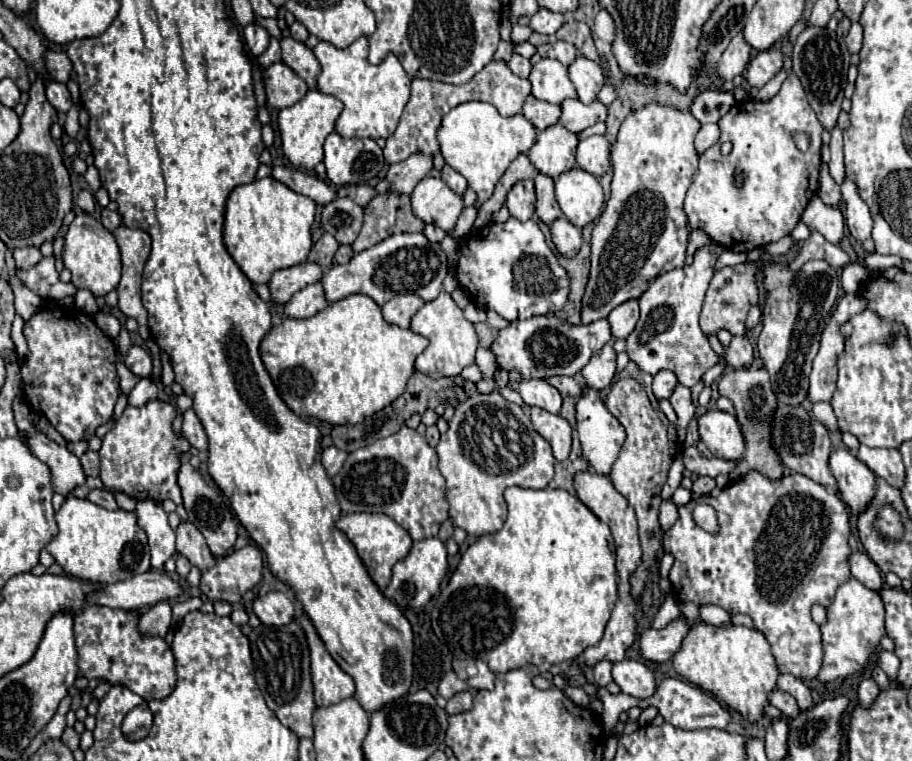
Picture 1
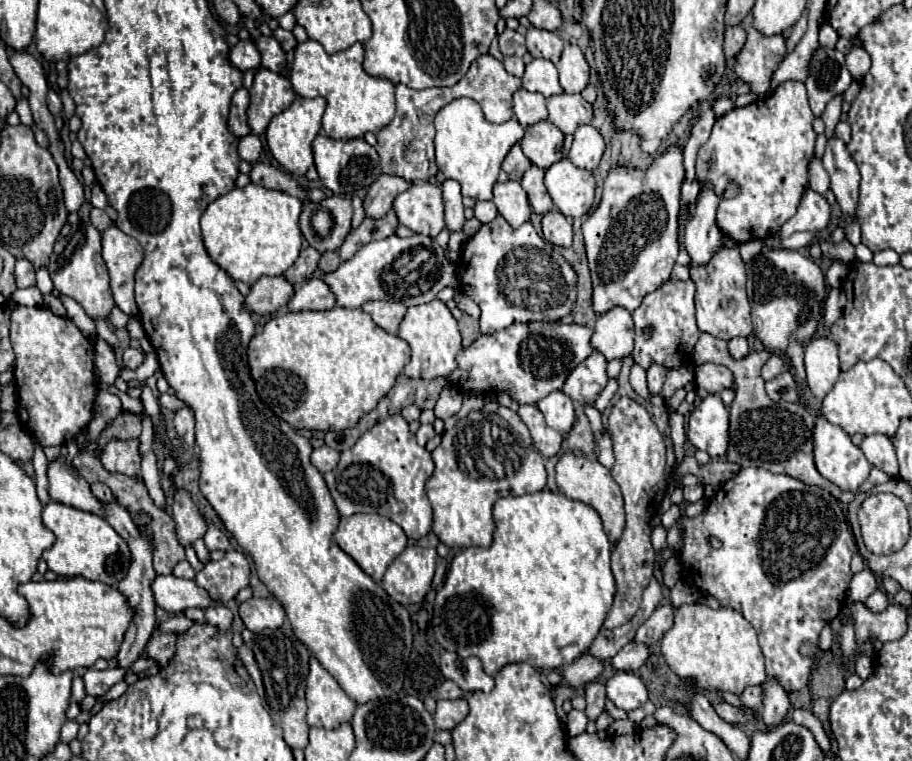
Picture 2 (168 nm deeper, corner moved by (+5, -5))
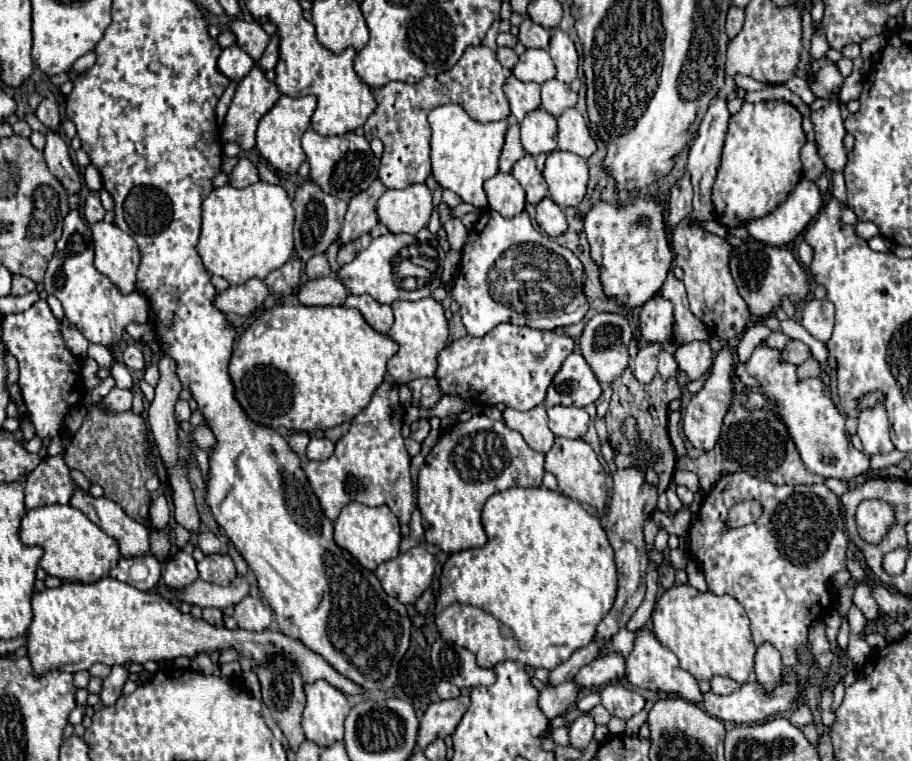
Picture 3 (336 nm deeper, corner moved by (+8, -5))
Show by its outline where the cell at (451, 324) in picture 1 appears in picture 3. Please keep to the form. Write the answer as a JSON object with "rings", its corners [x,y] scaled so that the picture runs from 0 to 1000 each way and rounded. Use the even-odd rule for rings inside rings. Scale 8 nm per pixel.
{"rings":[[[465,392],[458,397],[432,397],[432,426],[428,431],[428,444],[436,449],[436,463],[434,468],[428,470],[425,476],[425,491],[436,502],[445,505],[456,497],[467,497],[478,491],[478,470],[482,460],[489,457],[491,452],[491,423],[487,418],[487,405],[482,397],[476,392]]]}

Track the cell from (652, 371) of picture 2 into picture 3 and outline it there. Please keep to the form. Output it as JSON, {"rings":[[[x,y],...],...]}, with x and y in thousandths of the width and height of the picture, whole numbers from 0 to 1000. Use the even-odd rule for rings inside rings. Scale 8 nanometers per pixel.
{"rings":[[[708,452],[702,455],[700,468],[695,470],[695,494],[702,505],[713,505],[719,494],[719,481],[721,481],[721,465],[728,460],[726,452]]]}

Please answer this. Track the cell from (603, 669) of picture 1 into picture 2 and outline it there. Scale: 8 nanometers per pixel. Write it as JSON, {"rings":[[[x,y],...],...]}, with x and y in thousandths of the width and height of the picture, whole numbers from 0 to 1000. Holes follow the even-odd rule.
{"rings":[[[646,899],[644,907],[641,907],[641,920],[644,920],[644,930],[641,930],[641,938],[646,946],[655,946],[659,941],[659,936],[663,933],[663,901],[661,899]]]}

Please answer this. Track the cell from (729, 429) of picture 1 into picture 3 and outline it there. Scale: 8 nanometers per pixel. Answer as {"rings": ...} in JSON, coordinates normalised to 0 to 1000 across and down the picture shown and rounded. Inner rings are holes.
{"rings":[[[796,452],[783,470],[783,481],[779,489],[779,497],[774,499],[772,510],[759,520],[754,536],[748,544],[748,560],[750,570],[757,578],[757,583],[770,594],[781,591],[792,562],[792,552],[800,536],[803,528],[803,510],[800,510],[800,489],[805,486],[805,460]]]}

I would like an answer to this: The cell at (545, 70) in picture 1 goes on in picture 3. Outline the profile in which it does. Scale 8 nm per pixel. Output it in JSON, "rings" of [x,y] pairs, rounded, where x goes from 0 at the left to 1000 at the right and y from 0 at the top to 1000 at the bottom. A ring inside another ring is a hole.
{"rings":[[[577,66],[570,74],[570,81],[561,92],[561,97],[570,108],[596,110],[610,100],[610,92],[607,92],[607,81],[599,66]]]}

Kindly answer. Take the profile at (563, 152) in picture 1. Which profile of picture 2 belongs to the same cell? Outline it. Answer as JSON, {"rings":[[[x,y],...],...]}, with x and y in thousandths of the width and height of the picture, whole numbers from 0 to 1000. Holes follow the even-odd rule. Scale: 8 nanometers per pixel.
{"rings":[[[593,158],[576,171],[571,194],[587,218],[602,221],[617,208],[617,173],[606,160]]]}

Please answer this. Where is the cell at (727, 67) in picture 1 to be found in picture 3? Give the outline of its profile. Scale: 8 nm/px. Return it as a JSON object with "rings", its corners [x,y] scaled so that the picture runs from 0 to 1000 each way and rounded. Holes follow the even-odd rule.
{"rings":[[[803,8],[798,13],[798,26],[796,26],[796,45],[800,53],[814,39],[814,32],[816,32],[816,13]]]}

